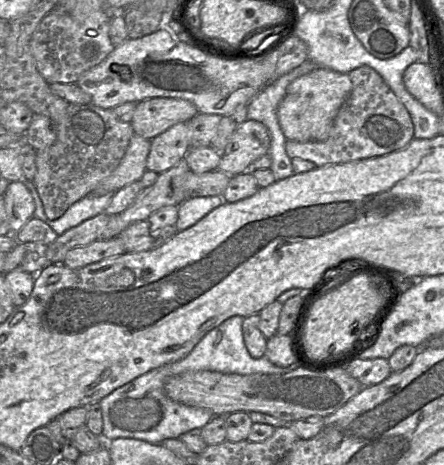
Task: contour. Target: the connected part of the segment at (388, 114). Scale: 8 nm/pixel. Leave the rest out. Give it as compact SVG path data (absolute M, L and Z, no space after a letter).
M361 66L348 73L352 91L338 110L329 136L322 141L287 140L287 155L313 162L317 167L342 164L386 155L407 146L414 138L414 127L405 106L382 77L371 67Z

